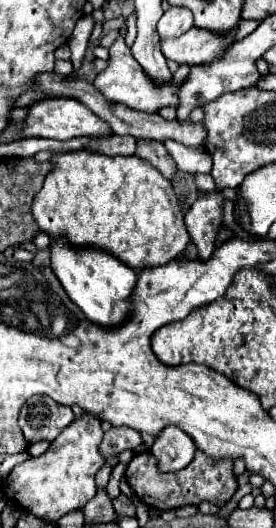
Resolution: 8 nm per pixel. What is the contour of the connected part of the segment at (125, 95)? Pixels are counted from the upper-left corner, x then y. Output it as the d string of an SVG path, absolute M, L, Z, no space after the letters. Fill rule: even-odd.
M126 25L120 30L120 38L110 46L110 60L108 60L108 68L104 72L100 72L94 80L94 86L106 96L108 102L120 102L126 104L128 108L140 110L140 112L148 112L154 114L164 106L172 106L178 108L178 90L182 88L182 82L166 82L166 86L154 86L154 82L150 82L150 78L146 78L146 72L142 70L142 66L138 66L138 62L134 62L134 56L131 54L130 48L126 46Z

